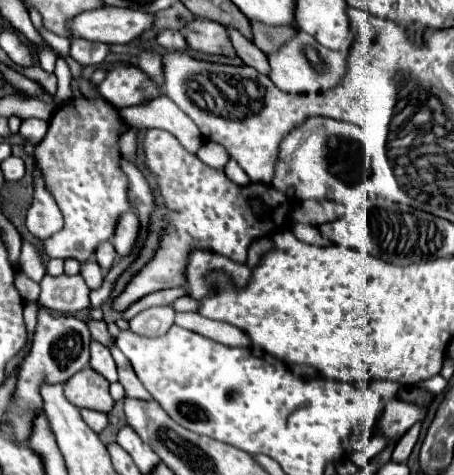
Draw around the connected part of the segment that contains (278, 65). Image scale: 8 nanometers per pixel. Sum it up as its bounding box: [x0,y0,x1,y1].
[268,31,346,95]

